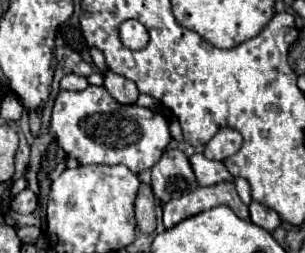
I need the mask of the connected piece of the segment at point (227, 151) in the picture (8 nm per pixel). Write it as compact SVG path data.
M220 129L206 145L204 149L204 155L208 159L218 159L218 161L224 161L228 157L232 157L242 145L242 137L238 131L234 129Z

